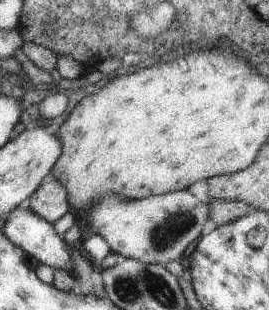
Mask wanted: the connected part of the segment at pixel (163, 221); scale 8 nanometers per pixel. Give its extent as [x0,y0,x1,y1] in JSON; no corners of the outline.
[87,189,209,266]

